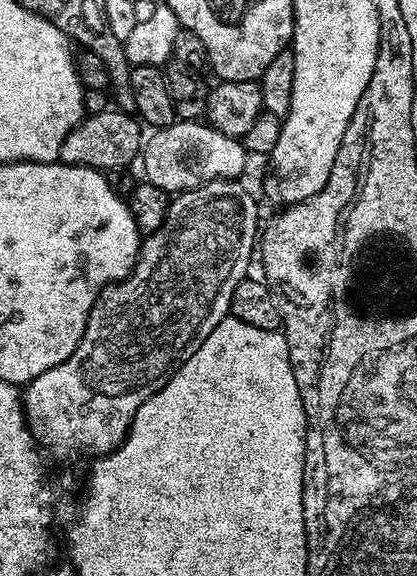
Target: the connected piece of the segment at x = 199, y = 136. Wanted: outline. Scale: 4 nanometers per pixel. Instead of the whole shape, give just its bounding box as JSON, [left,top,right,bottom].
[142,120,246,194]

